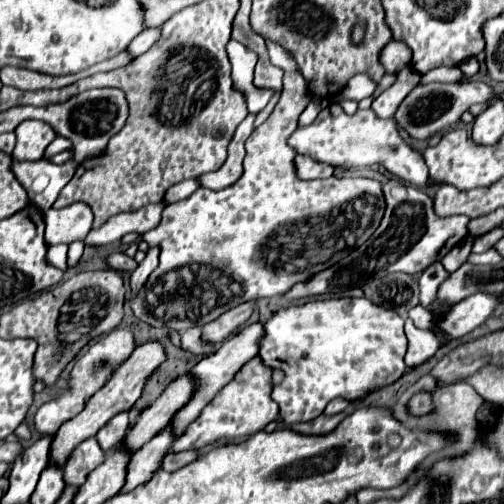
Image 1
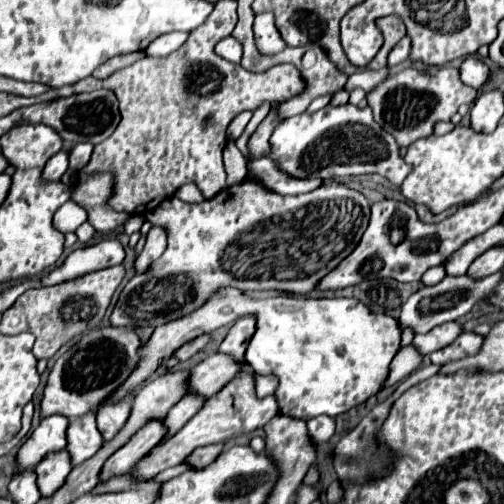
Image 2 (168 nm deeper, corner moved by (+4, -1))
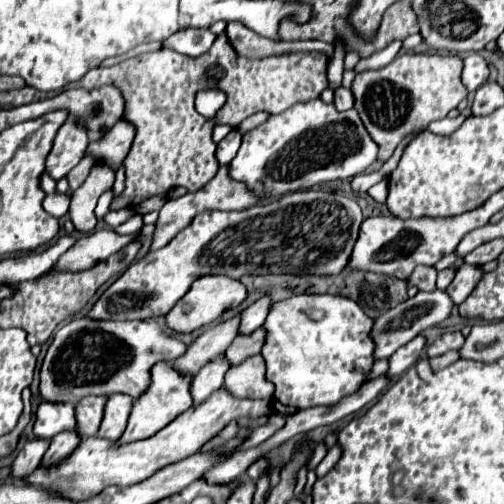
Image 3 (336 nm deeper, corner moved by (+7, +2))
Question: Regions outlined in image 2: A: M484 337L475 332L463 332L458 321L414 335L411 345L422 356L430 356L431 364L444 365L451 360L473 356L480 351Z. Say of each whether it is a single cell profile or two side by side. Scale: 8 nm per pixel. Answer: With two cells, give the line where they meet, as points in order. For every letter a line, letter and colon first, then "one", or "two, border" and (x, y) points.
A: two, border (463, 332), (451, 342), (428, 354)

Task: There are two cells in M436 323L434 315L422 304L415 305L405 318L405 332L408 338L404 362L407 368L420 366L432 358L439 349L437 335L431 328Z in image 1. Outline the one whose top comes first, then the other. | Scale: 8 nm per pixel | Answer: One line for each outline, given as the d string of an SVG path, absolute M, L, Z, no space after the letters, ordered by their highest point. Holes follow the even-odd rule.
M422 304L412 307L412 309L408 311L407 318L410 318L419 329L431 330L433 324L436 323L434 315L432 315L430 311L425 310Z
M405 318L405 332L408 338L404 362L407 368L420 366L432 358L439 349L437 335L432 330L419 329L410 318Z

